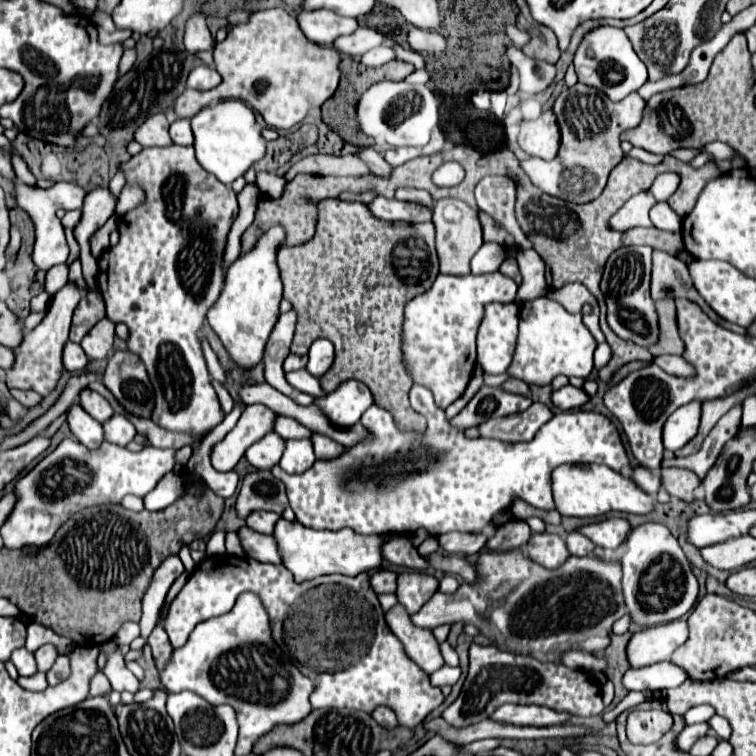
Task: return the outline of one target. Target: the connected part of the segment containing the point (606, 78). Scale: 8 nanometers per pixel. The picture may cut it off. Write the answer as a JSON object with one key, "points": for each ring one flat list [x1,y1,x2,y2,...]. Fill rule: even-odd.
{"points":[[601,25,585,33,583,41,579,43,575,51,573,67,581,83,601,89,611,101,621,101,625,95,629,95,631,91,637,91,647,81,647,67,633,51,625,31,619,27,609,27,609,25]]}

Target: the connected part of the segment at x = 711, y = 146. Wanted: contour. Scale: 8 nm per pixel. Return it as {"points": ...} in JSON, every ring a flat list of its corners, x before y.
{"points":[[707,143,705,147,701,147,699,151,707,151,715,161,723,161,727,157,731,157,735,151,729,149,725,143]]}

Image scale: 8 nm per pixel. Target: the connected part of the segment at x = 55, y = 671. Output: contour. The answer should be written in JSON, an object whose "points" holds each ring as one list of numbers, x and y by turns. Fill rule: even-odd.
{"points":[[59,655,53,663,53,667,47,671,47,681,49,685,57,685,61,679,69,677,69,657,67,655]]}

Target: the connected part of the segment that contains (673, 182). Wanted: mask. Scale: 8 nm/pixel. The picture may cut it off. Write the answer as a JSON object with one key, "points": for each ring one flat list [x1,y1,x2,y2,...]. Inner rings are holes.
{"points":[[661,173,661,175,657,175,657,179,653,181,649,191,653,193,653,197,657,201,667,201,675,193,677,185,679,185,679,175,677,173]]}

